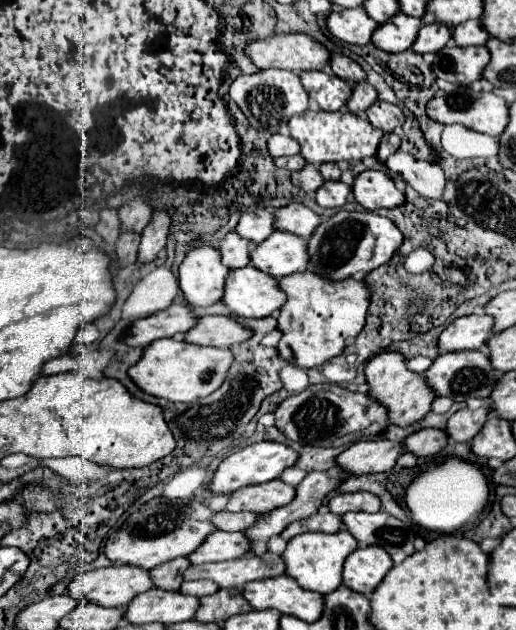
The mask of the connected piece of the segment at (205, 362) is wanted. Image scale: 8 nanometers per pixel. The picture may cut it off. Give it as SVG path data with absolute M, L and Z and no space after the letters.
M165 338L143 348L143 356L129 368L129 376L145 394L155 398L165 398L169 402L197 402L223 384L231 362L233 356L229 348L205 348L179 342L175 338Z

